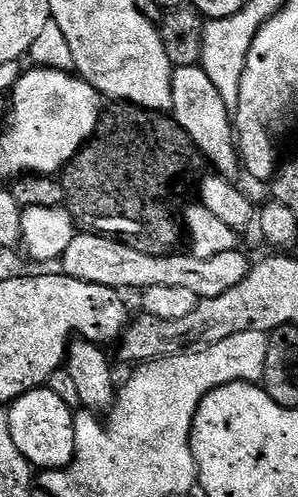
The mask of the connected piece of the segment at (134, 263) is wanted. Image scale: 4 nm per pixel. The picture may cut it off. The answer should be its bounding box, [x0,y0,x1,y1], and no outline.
[61,233,249,299]

